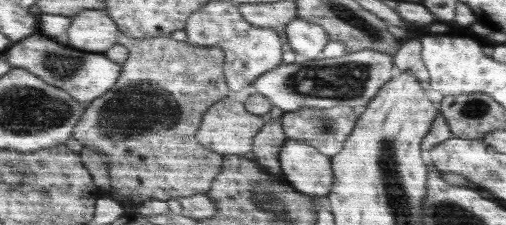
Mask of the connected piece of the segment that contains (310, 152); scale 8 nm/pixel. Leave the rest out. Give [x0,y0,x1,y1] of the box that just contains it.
[279,139,333,196]

